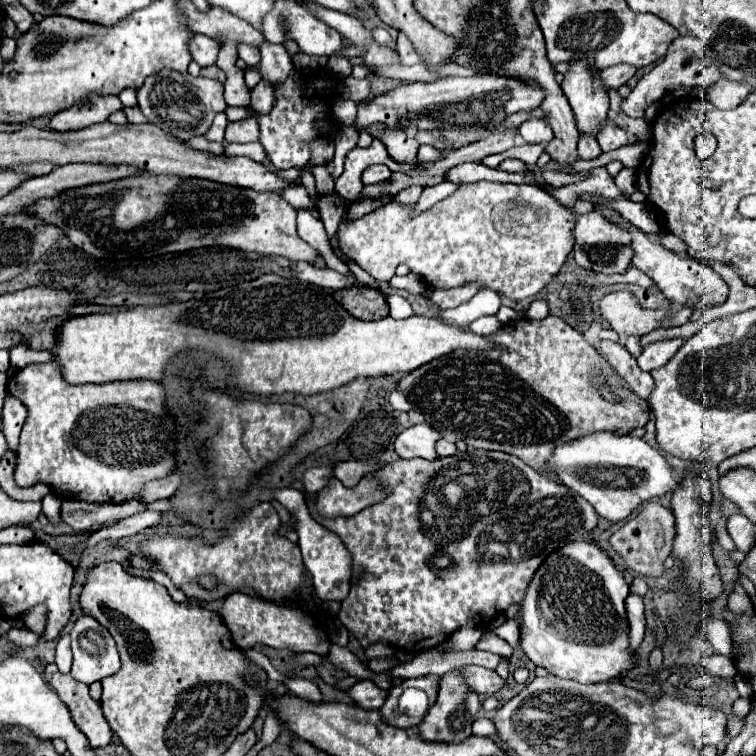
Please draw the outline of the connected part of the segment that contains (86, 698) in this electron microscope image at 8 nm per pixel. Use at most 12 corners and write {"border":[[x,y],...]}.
{"border":[[64,673],[50,685],[94,749],[112,741],[88,685]]}

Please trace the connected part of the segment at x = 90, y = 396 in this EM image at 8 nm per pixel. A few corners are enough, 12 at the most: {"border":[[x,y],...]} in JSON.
{"border":[[8,379],[20,487],[116,503],[174,471],[164,387]]}

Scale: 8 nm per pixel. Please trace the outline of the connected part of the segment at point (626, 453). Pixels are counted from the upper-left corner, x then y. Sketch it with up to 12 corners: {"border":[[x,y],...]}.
{"border":[[582,435],[548,469],[618,523],[678,487],[638,437]]}

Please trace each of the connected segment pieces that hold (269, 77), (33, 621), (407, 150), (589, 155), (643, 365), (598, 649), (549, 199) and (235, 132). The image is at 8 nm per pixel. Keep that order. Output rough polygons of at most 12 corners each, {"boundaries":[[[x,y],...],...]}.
{"boundaries":[[[260,45],[260,73],[270,85],[294,69],[284,45]],[[46,605],[24,613],[30,631],[42,635],[46,629]],[[370,125],[392,161],[416,163],[420,143],[402,129]],[[580,135],[578,157],[594,159],[602,153],[594,135]],[[682,337],[648,343],[638,357],[652,371],[680,349]],[[588,541],[536,571],[520,639],[578,683],[636,665],[630,589]],[[476,181],[418,217],[340,223],[376,281],[534,297],[576,211],[536,185]],[[256,113],[240,123],[228,123],[228,143],[258,141]]]}

